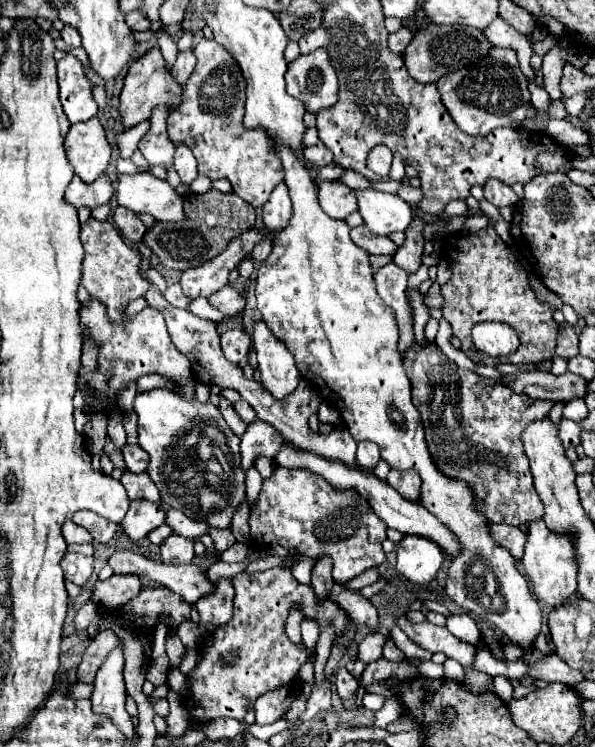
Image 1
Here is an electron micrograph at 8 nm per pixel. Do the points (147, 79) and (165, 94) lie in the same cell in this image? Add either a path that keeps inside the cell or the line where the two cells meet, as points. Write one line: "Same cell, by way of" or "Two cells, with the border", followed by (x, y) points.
Same cell, by way of (155, 89)

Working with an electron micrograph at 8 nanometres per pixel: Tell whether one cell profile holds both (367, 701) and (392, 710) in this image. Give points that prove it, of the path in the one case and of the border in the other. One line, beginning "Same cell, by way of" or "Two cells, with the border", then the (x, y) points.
Two cells, with the border (375, 713), (378, 712), (380, 708), (384, 707), (385, 698)

